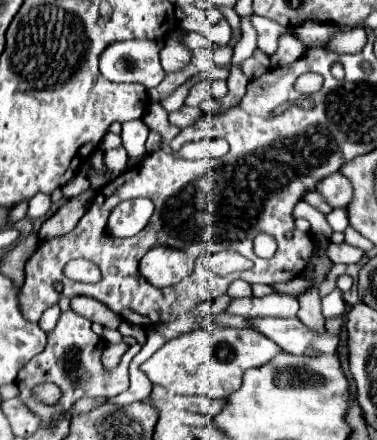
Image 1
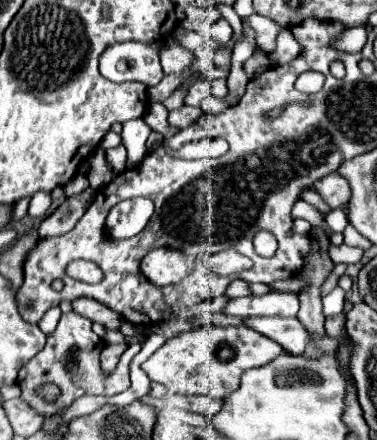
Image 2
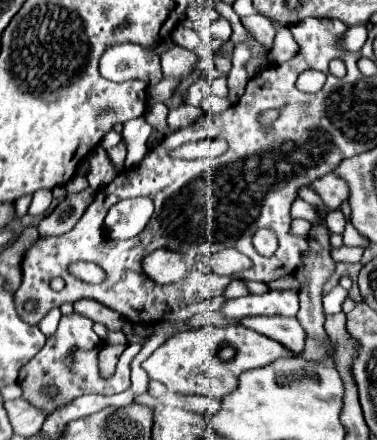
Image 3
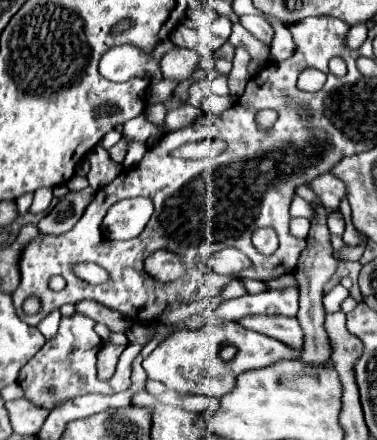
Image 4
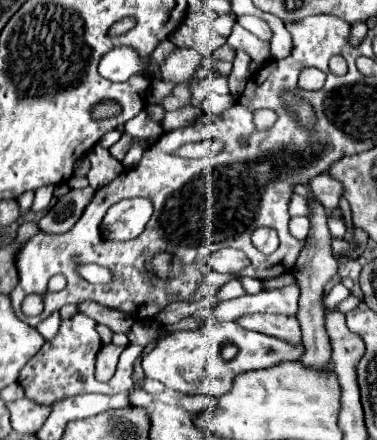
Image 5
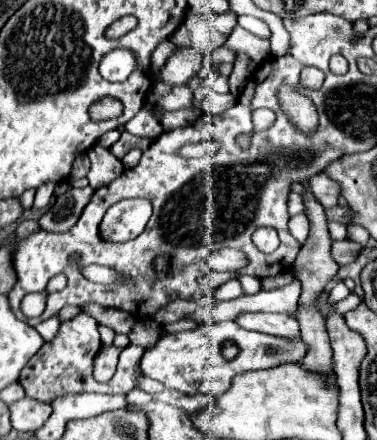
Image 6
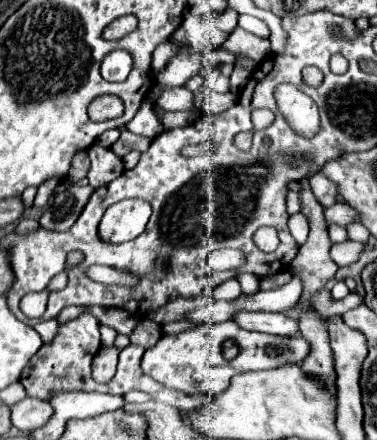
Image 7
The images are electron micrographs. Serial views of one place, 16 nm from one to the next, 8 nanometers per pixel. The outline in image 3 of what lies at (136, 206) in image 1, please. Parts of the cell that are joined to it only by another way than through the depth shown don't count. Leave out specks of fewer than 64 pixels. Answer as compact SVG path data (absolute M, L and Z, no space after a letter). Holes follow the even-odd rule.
M130 198L118 202L106 216L108 236L114 240L128 240L138 236L146 228L152 212L154 204L150 198Z

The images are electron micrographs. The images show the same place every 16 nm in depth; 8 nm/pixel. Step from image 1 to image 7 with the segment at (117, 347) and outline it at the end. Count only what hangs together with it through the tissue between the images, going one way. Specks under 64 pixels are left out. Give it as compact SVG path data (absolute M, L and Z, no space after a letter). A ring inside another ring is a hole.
M116 346L102 348L96 354L94 370L92 370L92 376L94 376L96 382L108 382L108 380L112 380L114 372L116 372L116 364L118 364L118 354L120 354L120 350Z

